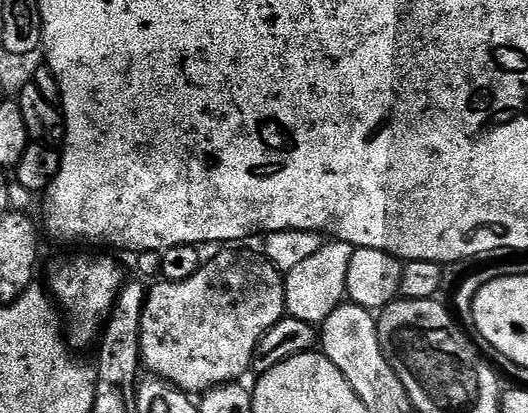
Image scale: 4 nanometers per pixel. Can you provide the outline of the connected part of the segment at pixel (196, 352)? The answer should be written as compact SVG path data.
M221 249L214 259L206 258L202 262L201 267L195 273L191 273L191 277L187 277L187 281L157 281L154 287L148 288L149 296L143 305L143 325L141 326L141 361L144 370L150 376L158 379L166 379L169 383L174 383L181 391L190 393L204 393L213 387L218 387L224 383L231 383L240 380L241 374L247 372L253 365L253 354L259 345L259 341L267 334L272 327L286 318L285 310L285 280L282 272L275 269L275 265L271 265L268 259L260 254L252 255L249 251L233 251L237 249Z

